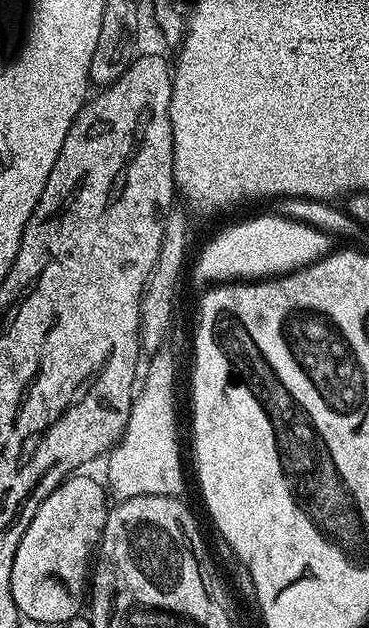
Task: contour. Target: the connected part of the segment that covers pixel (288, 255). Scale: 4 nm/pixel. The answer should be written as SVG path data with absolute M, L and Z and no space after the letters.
M267 212L219 231L200 252L195 274L203 286L272 279L321 260L332 251L332 241L331 234L316 226Z

